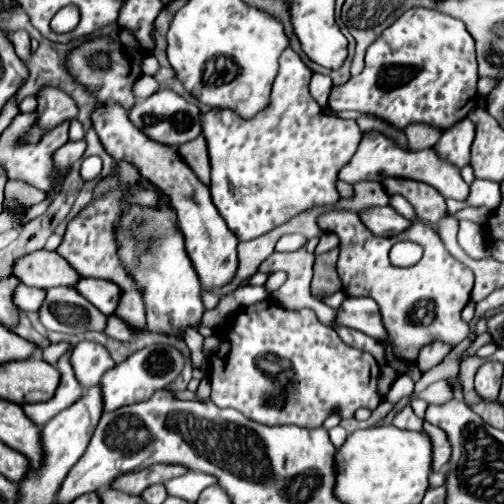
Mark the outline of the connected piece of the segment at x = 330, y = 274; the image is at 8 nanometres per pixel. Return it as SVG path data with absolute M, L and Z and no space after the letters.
M338 249L316 255L314 263L314 279L312 279L312 295L320 297L320 293L334 293L342 289L342 281L336 271Z

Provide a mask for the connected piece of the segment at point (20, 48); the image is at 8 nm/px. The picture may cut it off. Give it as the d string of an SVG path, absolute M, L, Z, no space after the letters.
M14 31L10 35L14 47L16 47L16 55L22 59L22 61L28 61L30 59L30 37L26 31Z

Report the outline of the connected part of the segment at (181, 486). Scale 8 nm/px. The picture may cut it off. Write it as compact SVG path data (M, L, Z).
M190 471L184 477L176 477L172 481L166 481L166 489L170 495L180 497L180 499L188 499L188 501L198 501L200 493L210 485L218 485L216 477L212 477L208 473L196 473L196 471Z

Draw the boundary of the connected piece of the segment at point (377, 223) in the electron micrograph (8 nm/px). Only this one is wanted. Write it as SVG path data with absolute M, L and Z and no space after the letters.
M372 207L368 211L362 211L360 217L362 217L362 223L372 233L382 235L382 237L398 235L398 233L406 231L412 225L412 221L404 219L402 215L398 215L392 207Z

